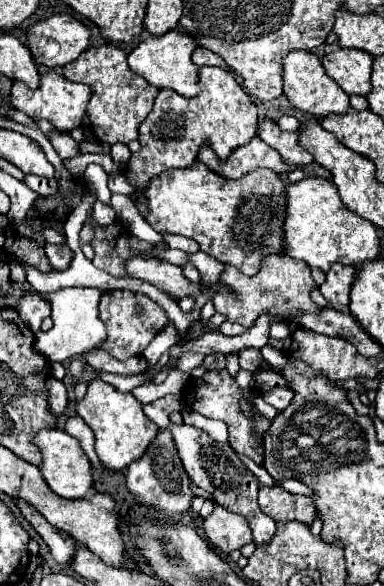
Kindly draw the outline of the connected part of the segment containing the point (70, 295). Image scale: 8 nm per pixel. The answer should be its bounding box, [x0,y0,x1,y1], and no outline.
[36,288,106,362]

